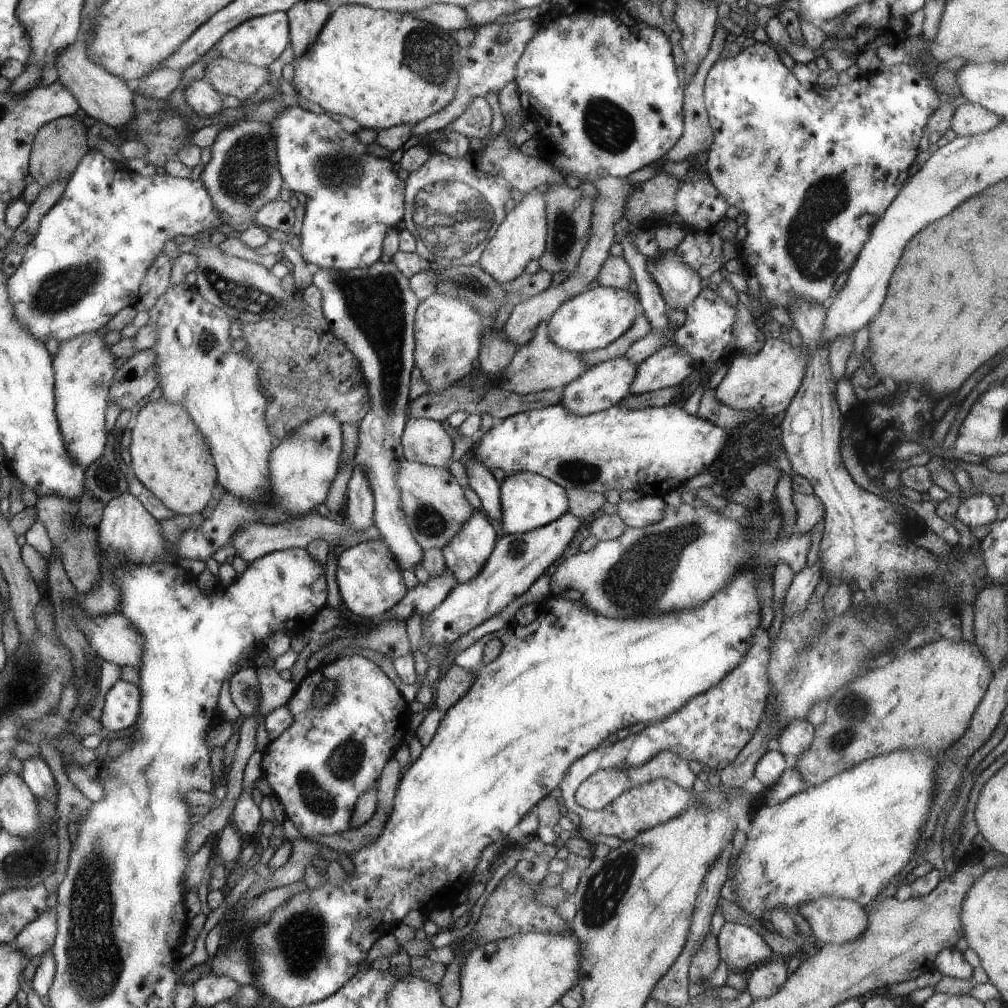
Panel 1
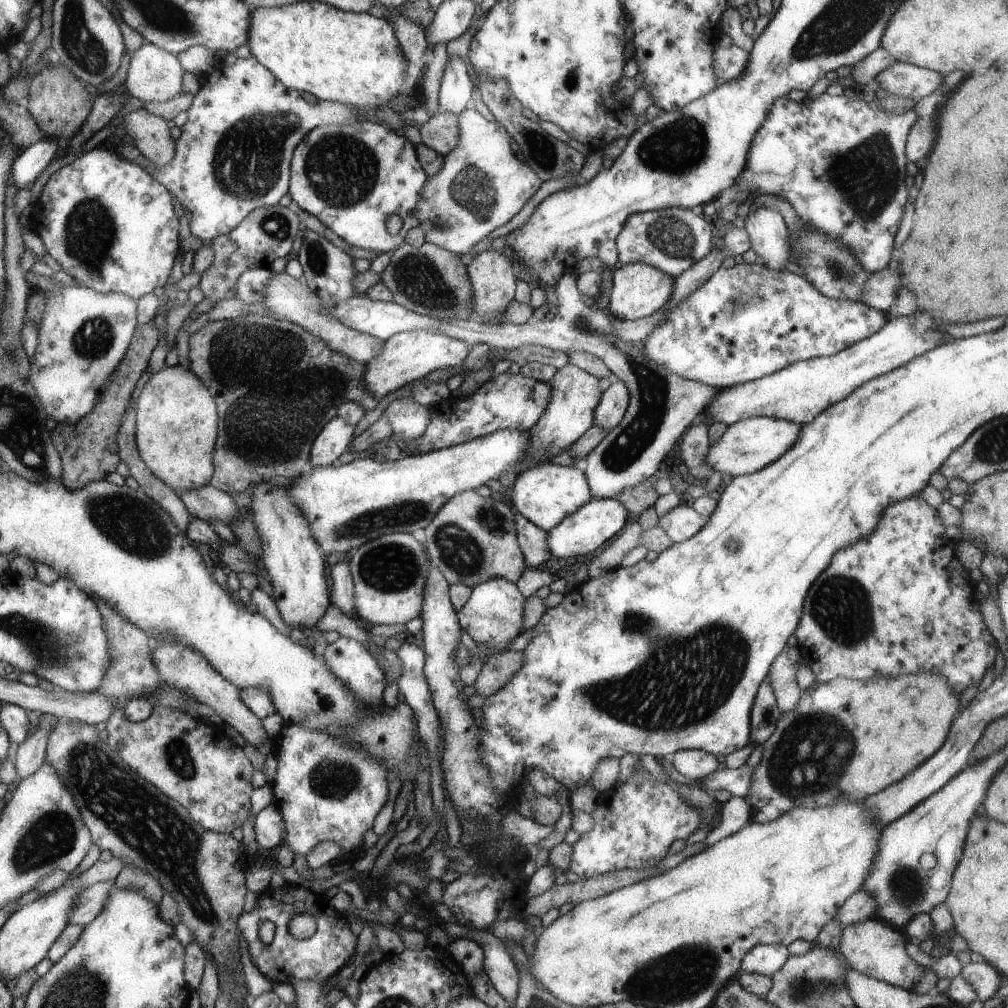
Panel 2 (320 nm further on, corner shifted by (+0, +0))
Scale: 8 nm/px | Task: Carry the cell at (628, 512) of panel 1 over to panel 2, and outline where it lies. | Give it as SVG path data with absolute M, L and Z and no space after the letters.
M676 506L666 516L658 518L657 527L662 528L673 543L689 540L708 522L709 518L701 516L690 506Z

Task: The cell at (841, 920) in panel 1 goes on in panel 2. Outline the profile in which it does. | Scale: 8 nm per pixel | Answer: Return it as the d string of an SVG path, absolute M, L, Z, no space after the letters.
M871 917L861 921L860 924L852 924L842 927L842 939L838 952L845 962L860 974L866 974L875 980L888 982L903 990L913 991L918 980L924 976L924 967L918 966L906 952L906 943L903 932L893 928L887 921L879 917Z

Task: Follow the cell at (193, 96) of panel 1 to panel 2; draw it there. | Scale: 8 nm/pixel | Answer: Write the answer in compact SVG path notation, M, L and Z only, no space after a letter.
M144 44L132 53L123 86L140 102L166 102L181 94L185 73L176 54L166 52L154 44Z

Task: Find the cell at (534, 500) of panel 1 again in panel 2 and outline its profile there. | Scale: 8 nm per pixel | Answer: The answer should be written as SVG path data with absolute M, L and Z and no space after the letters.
M566 463L540 464L532 466L524 472L520 472L512 486L512 498L510 498L513 509L528 522L532 522L541 530L548 532L550 528L556 528L564 516L572 515L580 506L587 504L593 496L582 466L568 466Z

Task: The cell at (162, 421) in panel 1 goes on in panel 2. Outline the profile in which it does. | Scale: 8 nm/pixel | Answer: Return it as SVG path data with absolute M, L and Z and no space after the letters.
M184 366L162 368L146 382L138 400L136 400L136 433L135 440L142 462L150 472L160 478L164 484L175 492L200 490L212 477L212 450L218 438L218 414L210 390L204 386L194 372Z

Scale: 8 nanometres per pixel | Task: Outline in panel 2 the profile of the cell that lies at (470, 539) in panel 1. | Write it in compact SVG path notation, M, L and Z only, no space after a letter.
M488 578L471 589L470 599L458 610L459 624L470 638L484 644L492 654L504 653L506 644L519 639L524 631L524 602L526 598L516 584L504 578Z

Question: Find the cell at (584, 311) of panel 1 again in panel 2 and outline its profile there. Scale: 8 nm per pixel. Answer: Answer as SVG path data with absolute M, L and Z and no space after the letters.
M650 264L619 265L613 272L612 292L606 311L620 320L636 321L651 316L670 302L675 278Z

